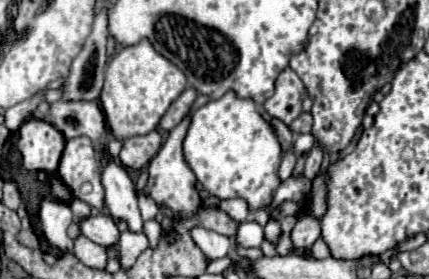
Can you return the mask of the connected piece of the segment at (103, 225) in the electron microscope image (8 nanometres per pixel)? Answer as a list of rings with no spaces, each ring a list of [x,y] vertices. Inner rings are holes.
[[[88,215],[84,219],[78,221],[78,227],[80,227],[80,233],[86,235],[88,239],[104,245],[108,249],[108,255],[110,257],[116,257],[116,243],[118,243],[118,237],[120,237],[120,231],[114,223],[114,219],[110,215]]]

